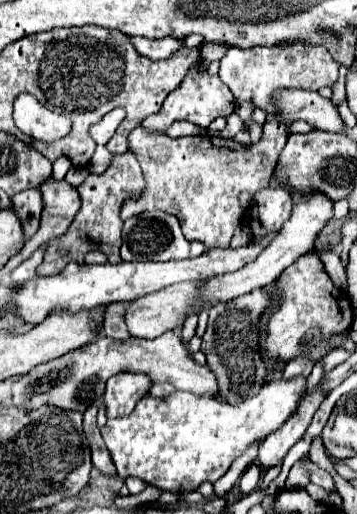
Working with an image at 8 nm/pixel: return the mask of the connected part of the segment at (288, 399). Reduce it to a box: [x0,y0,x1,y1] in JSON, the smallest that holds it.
[102,380,306,492]

